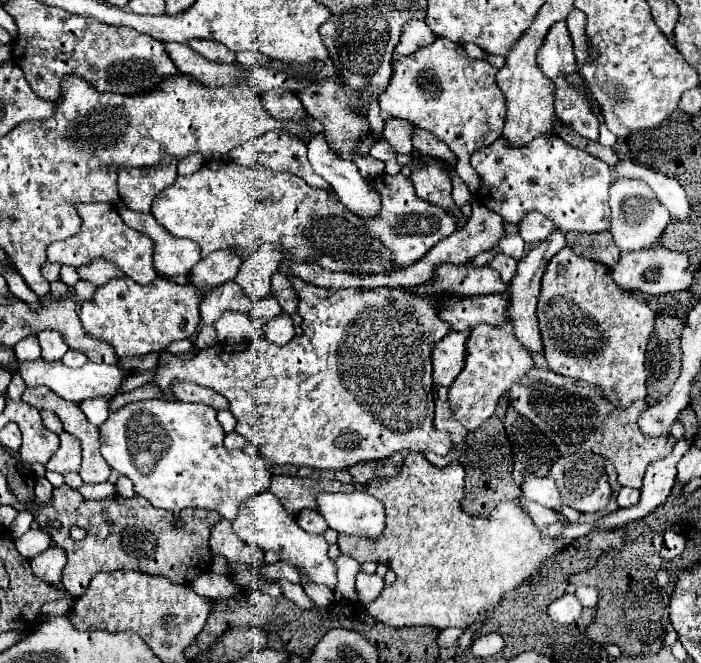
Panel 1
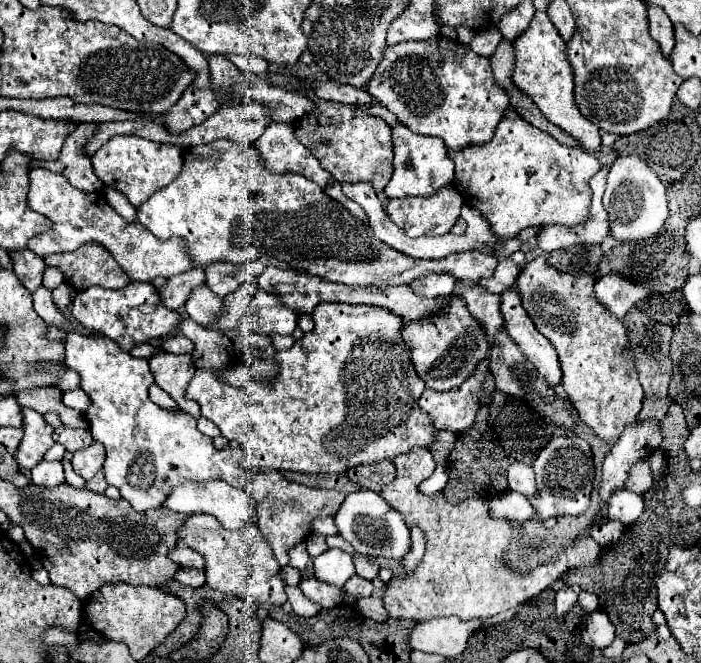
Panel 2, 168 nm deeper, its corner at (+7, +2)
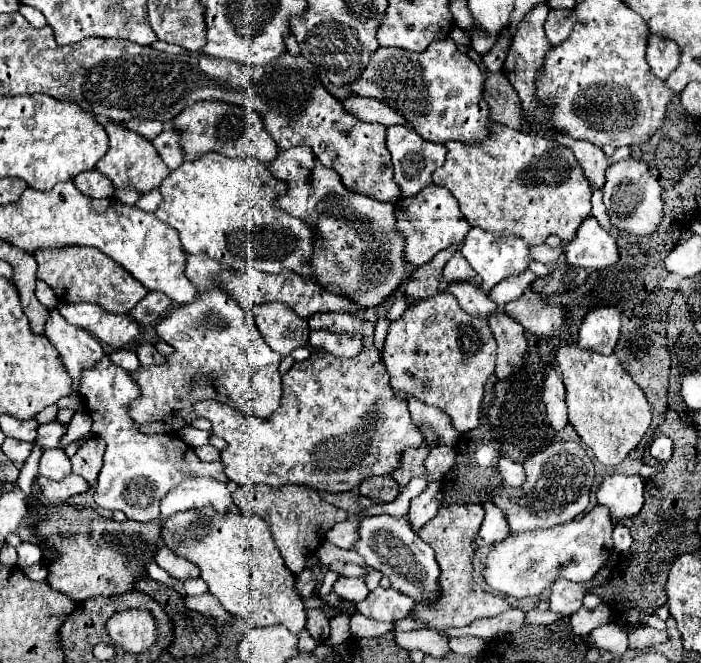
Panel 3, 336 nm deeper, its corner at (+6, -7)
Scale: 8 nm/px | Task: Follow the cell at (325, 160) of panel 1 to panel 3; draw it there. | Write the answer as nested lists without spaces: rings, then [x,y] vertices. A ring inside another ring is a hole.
[[[472,227],[460,247],[460,253],[466,257],[466,261],[470,263],[472,269],[482,277],[482,291],[490,293],[490,289],[500,283],[506,277],[512,275],[520,275],[528,263],[530,263],[530,255],[528,255],[530,245],[526,245],[522,239],[508,235],[508,233],[490,233],[486,229],[478,229]]]

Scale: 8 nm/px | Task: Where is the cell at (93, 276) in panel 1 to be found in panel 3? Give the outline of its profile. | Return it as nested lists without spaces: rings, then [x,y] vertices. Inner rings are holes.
[[[62,247],[54,251],[42,249],[34,257],[38,261],[36,277],[46,281],[62,303],[88,301],[102,305],[112,313],[128,313],[148,293],[148,289],[140,281],[128,275],[126,269],[122,269],[114,259],[110,259],[96,247]]]

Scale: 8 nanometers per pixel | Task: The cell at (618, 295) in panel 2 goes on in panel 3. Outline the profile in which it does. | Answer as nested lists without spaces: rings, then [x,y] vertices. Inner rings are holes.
[[[598,307],[582,319],[580,331],[578,331],[578,343],[584,349],[594,349],[602,355],[610,355],[612,349],[618,343],[620,333],[620,319],[622,309],[614,307]]]

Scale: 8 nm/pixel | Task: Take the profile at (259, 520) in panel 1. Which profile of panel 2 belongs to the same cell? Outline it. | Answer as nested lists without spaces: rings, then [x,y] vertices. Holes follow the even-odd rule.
[[[207,480],[207,482],[185,482],[177,488],[173,488],[169,492],[169,496],[163,502],[165,508],[181,512],[181,514],[211,514],[215,516],[227,530],[239,530],[249,518],[253,518],[253,500],[249,498],[249,494],[245,494],[245,490],[233,488],[227,482],[219,482],[219,480]]]

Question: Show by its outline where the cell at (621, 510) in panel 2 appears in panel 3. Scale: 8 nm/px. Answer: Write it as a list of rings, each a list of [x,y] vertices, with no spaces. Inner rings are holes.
[[[622,523],[614,525],[614,549],[616,551],[626,551],[632,545],[632,535],[630,529]]]

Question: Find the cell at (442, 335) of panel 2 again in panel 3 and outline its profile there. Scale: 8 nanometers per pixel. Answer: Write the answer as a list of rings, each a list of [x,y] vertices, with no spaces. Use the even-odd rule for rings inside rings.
[[[446,291],[416,303],[394,321],[384,343],[384,365],[392,387],[444,409],[460,433],[478,427],[484,383],[494,373],[494,363],[496,341],[488,319],[466,315],[454,295]]]

